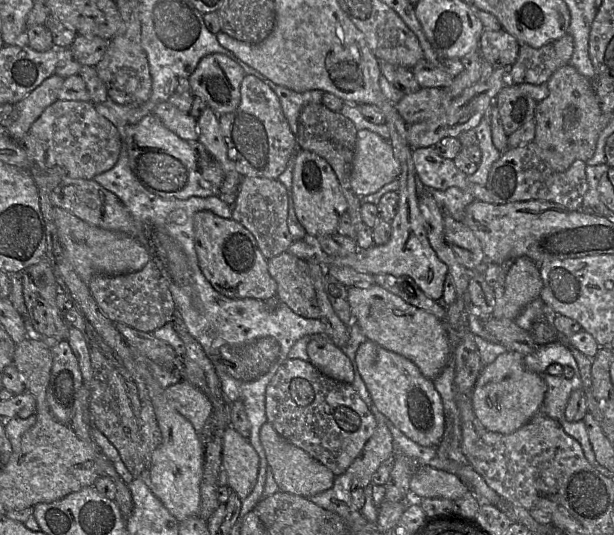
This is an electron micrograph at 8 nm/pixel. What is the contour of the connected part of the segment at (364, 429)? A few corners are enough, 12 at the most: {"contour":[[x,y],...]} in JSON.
{"contour":[[287,359],[267,421],[336,477],[377,426],[351,384]]}

